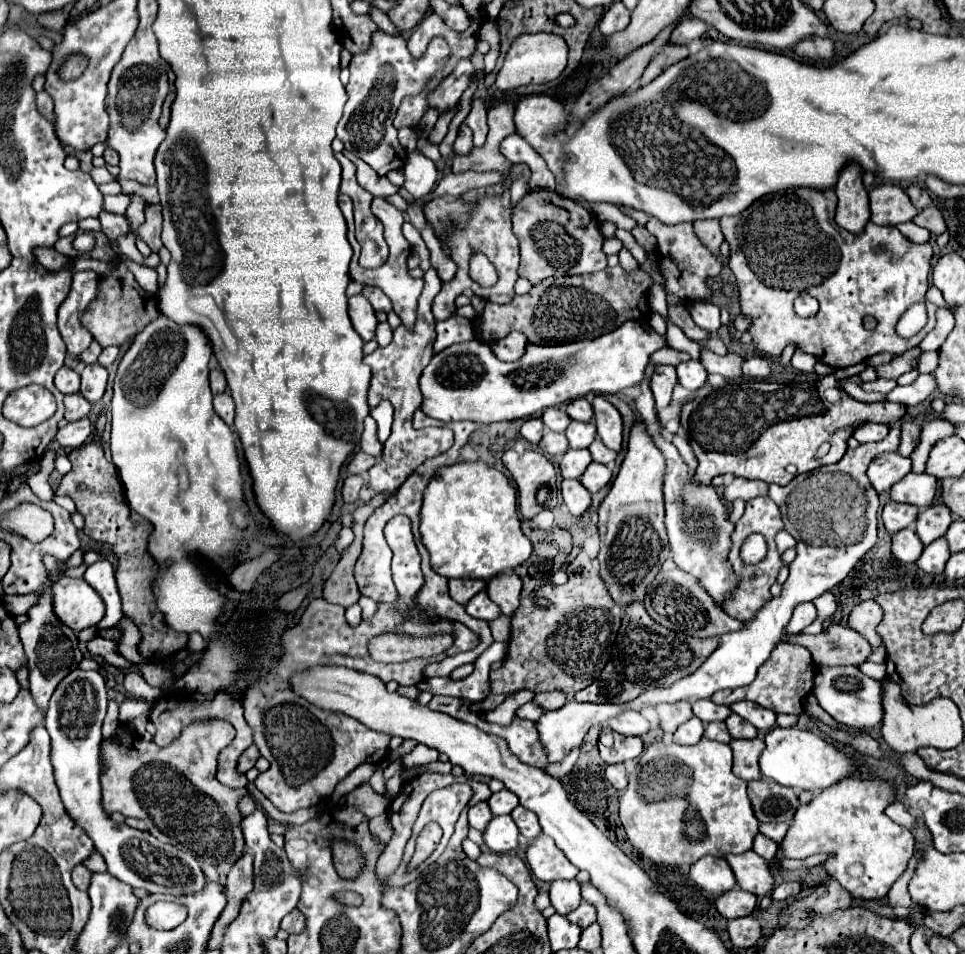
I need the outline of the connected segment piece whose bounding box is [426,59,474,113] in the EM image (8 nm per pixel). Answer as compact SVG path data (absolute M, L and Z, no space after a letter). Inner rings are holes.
M460 59L456 69L444 77L432 91L428 91L426 99L432 103L432 107L436 107L440 113L450 111L452 107L458 105L458 99L462 95L462 91L468 85L468 79L472 75L474 67L470 59Z

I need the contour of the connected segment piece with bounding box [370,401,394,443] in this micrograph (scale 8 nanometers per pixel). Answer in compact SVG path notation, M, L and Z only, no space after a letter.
M382 401L380 405L376 405L372 409L372 417L376 419L378 423L378 439L384 443L390 435L390 427L392 427L392 413L394 413L394 407L390 401Z

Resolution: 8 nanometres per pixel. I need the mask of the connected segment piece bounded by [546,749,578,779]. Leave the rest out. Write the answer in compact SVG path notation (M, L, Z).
M572 749L570 755L568 755L566 759L562 759L562 763L548 763L548 765L546 765L546 767L548 767L546 773L560 779L560 777L564 777L564 775L568 775L568 773L572 771L576 759L578 759L578 749Z

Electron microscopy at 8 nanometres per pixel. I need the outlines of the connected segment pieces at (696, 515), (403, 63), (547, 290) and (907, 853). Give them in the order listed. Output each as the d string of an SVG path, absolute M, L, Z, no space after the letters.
M654 363L646 367L644 379L640 381L640 393L634 399L638 417L654 441L654 445L662 451L666 459L666 471L664 471L664 503L666 503L666 531L670 539L670 549L672 549L672 559L674 563L682 569L694 575L702 587L714 597L714 601L720 605L720 601L726 599L726 595L736 587L736 575L730 567L728 553L732 547L732 531L734 523L728 521L730 509L722 495L718 495L716 487L712 485L700 485L688 473L688 465L682 461L678 449L666 441L660 433L660 421L654 405L654 397L650 391L650 377L654 373Z
M374 31L372 39L370 39L370 47L358 55L352 57L350 61L350 81L346 85L346 107L344 107L344 115L338 123L338 139L344 143L344 147L348 151L352 151L354 155L358 155L362 161L366 161L378 175L386 175L392 169L386 169L390 165L402 165L406 159L406 151L400 147L398 137L396 137L396 129L392 125L396 109L400 107L400 99L408 93L420 93L422 87L426 85L428 79L432 79L444 65L444 59L448 57L448 43L444 43L444 39L436 39L430 43L428 51L420 57L414 59L408 49L406 49L406 41L402 35L388 35L384 31Z
M622 267L604 269L592 275L544 279L534 285L530 293L514 297L506 305L486 301L482 315L474 319L476 339L482 343L494 343L512 331L520 331L528 335L528 341L534 345L556 345L600 337L618 329L626 321L648 323L652 315L648 305L650 285L652 279L642 269L628 275Z
M844 779L838 785L828 787L820 795L816 795L810 803L800 805L790 829L786 833L786 839L780 843L782 851L778 851L778 865L780 857L792 857L792 859L808 859L812 855L826 855L822 861L822 871L830 877L834 877L852 897L856 899L880 899L884 897L892 883L906 871L908 861L914 855L914 835L894 823L884 809L896 801L896 789L886 779Z

